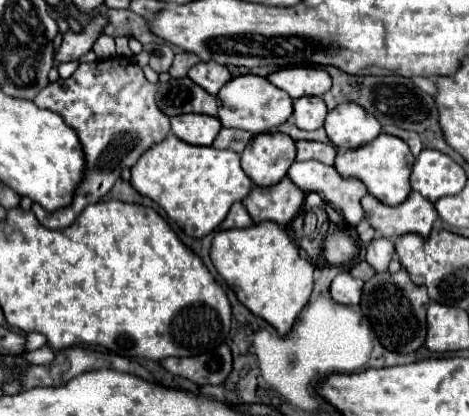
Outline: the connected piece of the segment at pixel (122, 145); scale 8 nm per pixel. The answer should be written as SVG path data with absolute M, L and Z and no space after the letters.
M126 57L82 63L72 77L48 83L36 95L34 103L60 113L64 123L76 131L88 167L84 169L84 179L76 189L72 207L50 213L36 203L32 205L34 215L48 229L68 227L88 203L100 201L114 187L124 167L132 167L142 153L170 135L170 119L156 107L156 85L148 83L142 69Z

